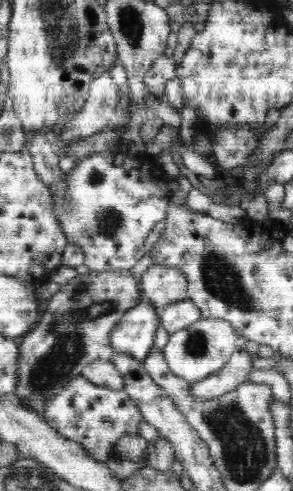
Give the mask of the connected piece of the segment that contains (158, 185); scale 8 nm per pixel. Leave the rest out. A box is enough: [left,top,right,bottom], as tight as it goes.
[54,152,172,272]

